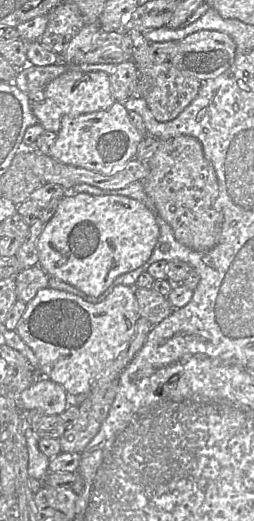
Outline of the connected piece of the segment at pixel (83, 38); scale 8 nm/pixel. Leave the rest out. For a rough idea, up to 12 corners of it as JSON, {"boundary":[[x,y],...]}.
{"boundary":[[84,25],[60,54],[68,70],[32,112],[57,133],[65,116],[114,104],[109,75],[84,72],[79,54],[100,32]]}

